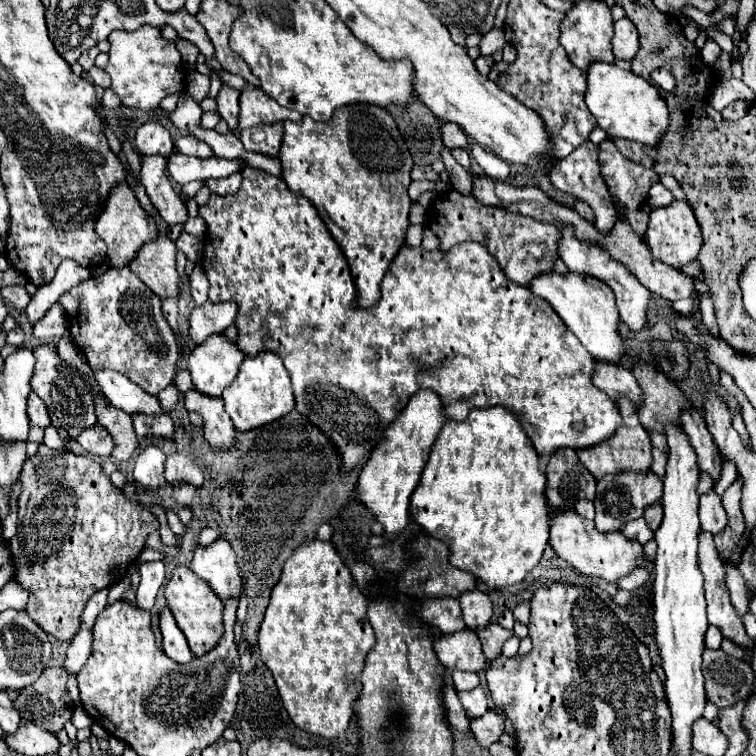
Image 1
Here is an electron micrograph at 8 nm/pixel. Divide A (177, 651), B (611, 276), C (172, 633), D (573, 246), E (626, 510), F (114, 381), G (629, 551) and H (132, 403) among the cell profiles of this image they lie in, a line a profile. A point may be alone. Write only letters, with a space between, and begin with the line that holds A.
A C
B D
E
F H
G

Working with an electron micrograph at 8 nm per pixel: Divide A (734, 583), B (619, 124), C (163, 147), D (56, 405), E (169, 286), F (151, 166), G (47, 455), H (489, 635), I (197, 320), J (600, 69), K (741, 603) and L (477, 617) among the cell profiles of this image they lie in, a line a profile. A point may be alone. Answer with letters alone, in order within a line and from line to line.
A K
B J
C
D
E
F
G
H
I
L

